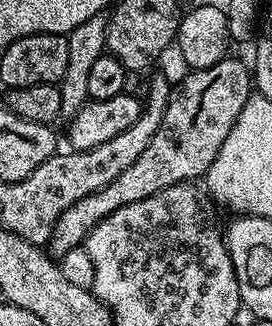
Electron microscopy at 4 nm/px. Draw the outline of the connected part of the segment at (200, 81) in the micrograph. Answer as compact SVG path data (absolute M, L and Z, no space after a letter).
M227 58L216 62L216 66L195 68L176 84L171 91L170 101L164 110L164 122L160 122L160 130L156 130L156 138L148 142L144 154L128 166L122 174L108 186L104 186L96 194L88 194L88 198L80 198L60 218L50 236L48 252L51 257L60 258L68 254L68 250L79 247L87 234L108 214L120 210L120 206L128 206L132 202L140 202L149 196L155 196L173 184L194 182L205 177L207 170L216 162L216 154L220 154L220 146L224 146L224 138L236 126L236 118L240 118L240 110L252 95L252 72L242 60Z

